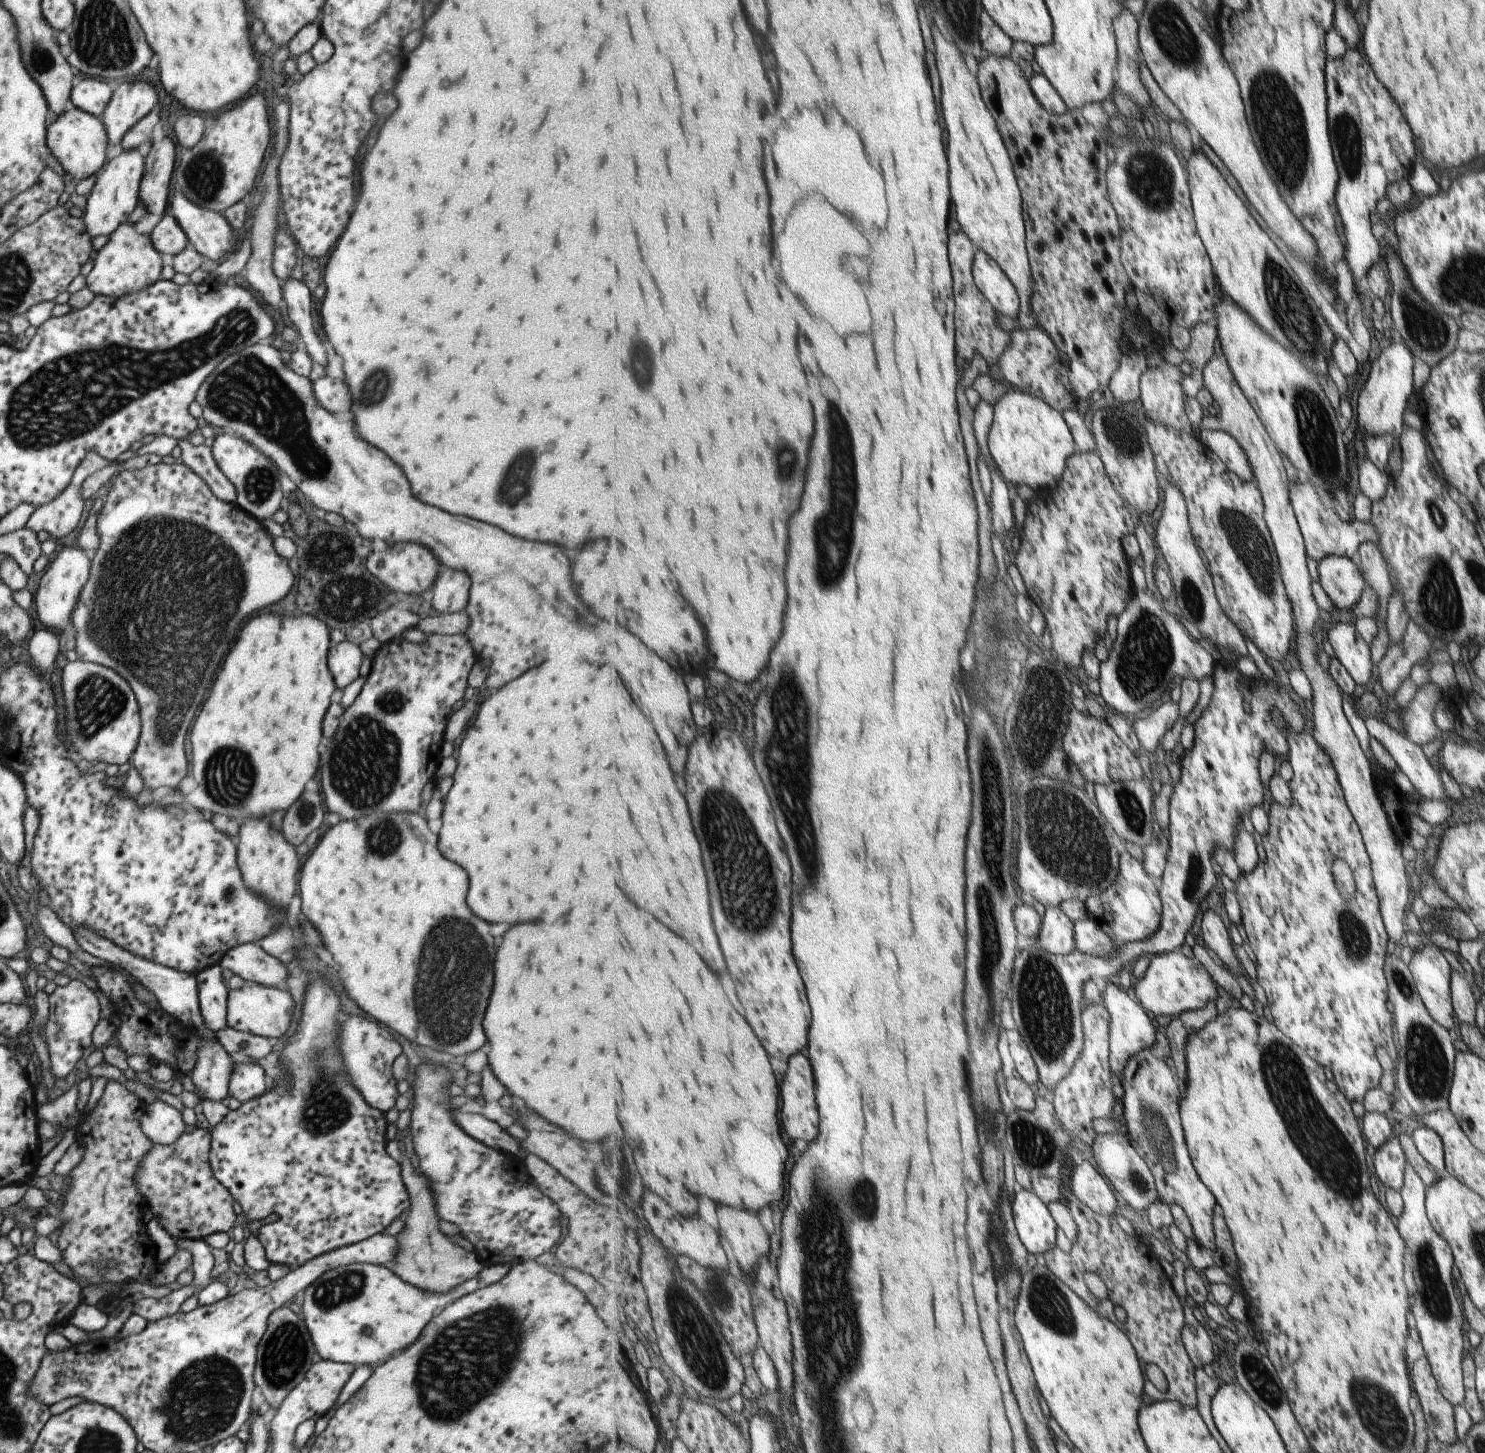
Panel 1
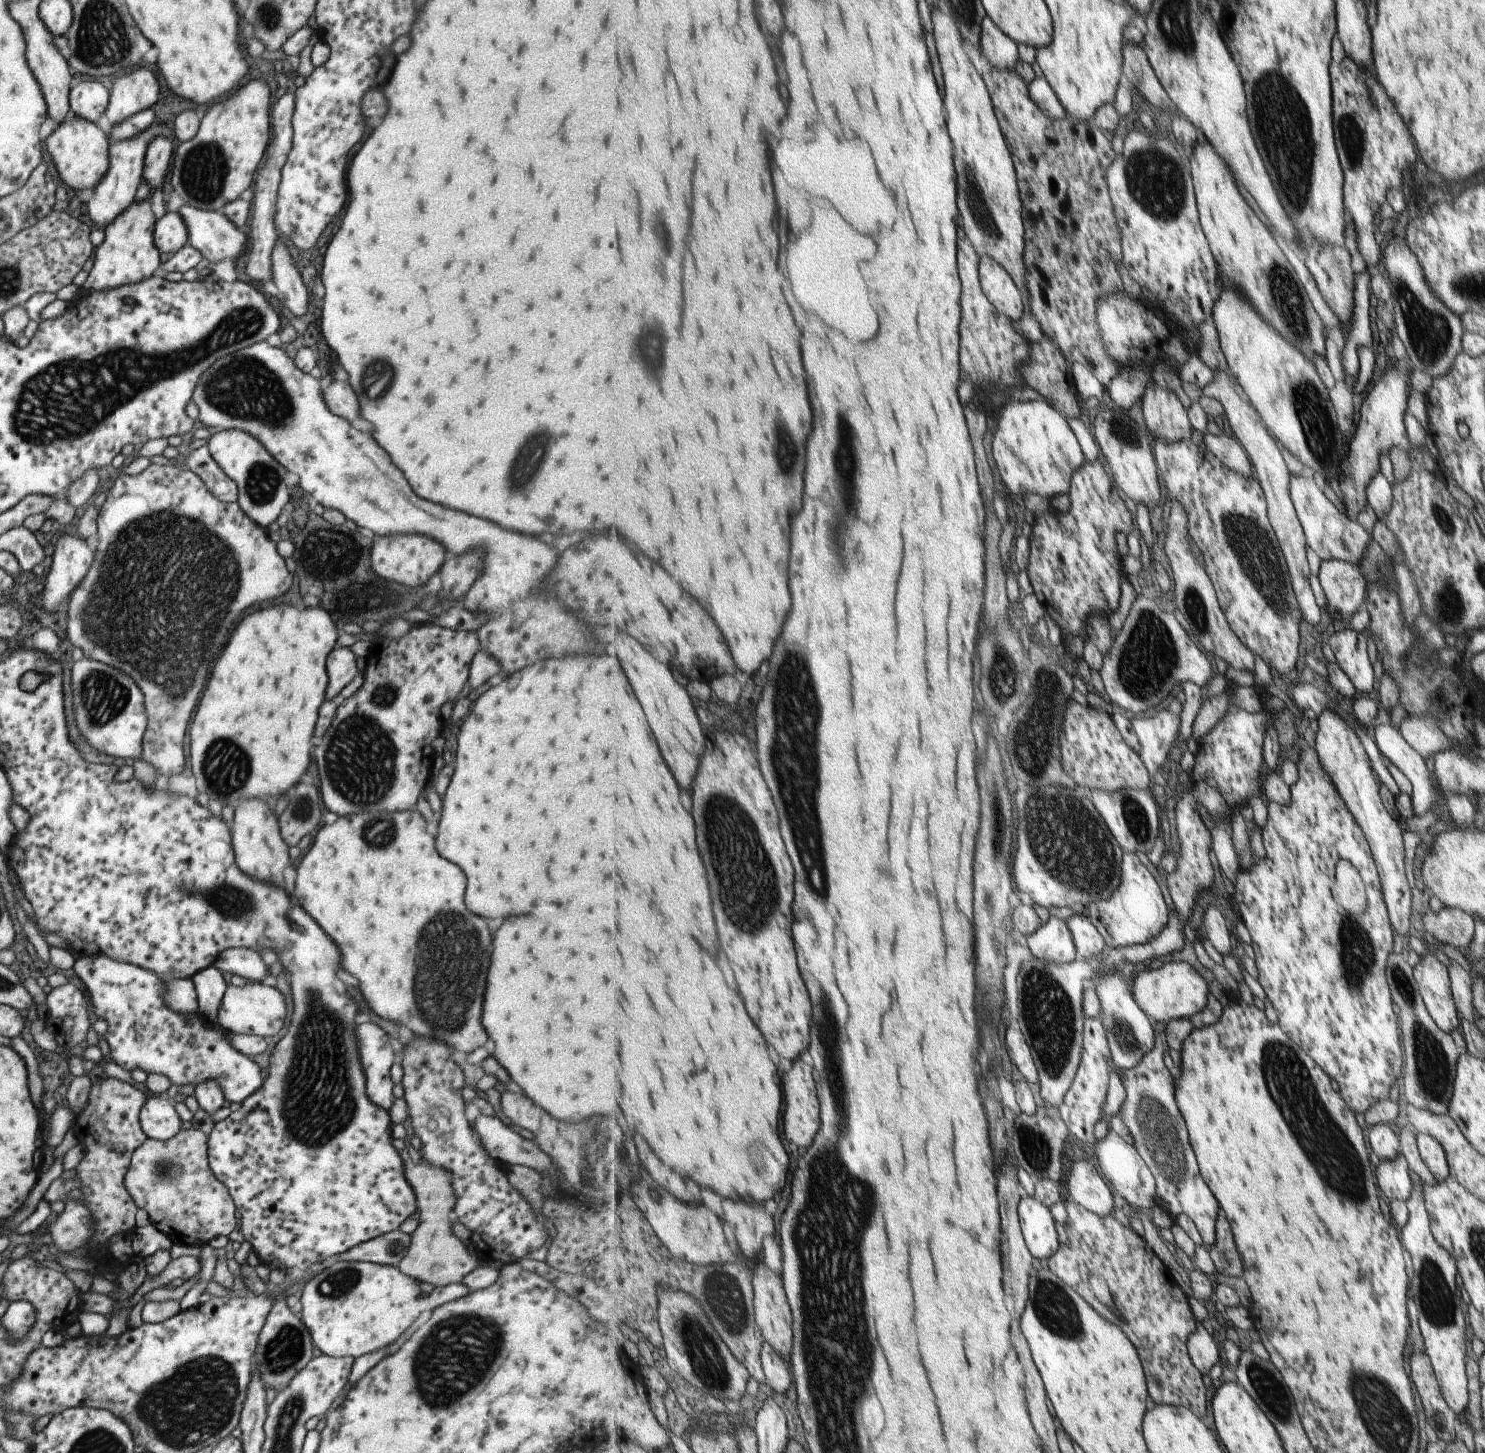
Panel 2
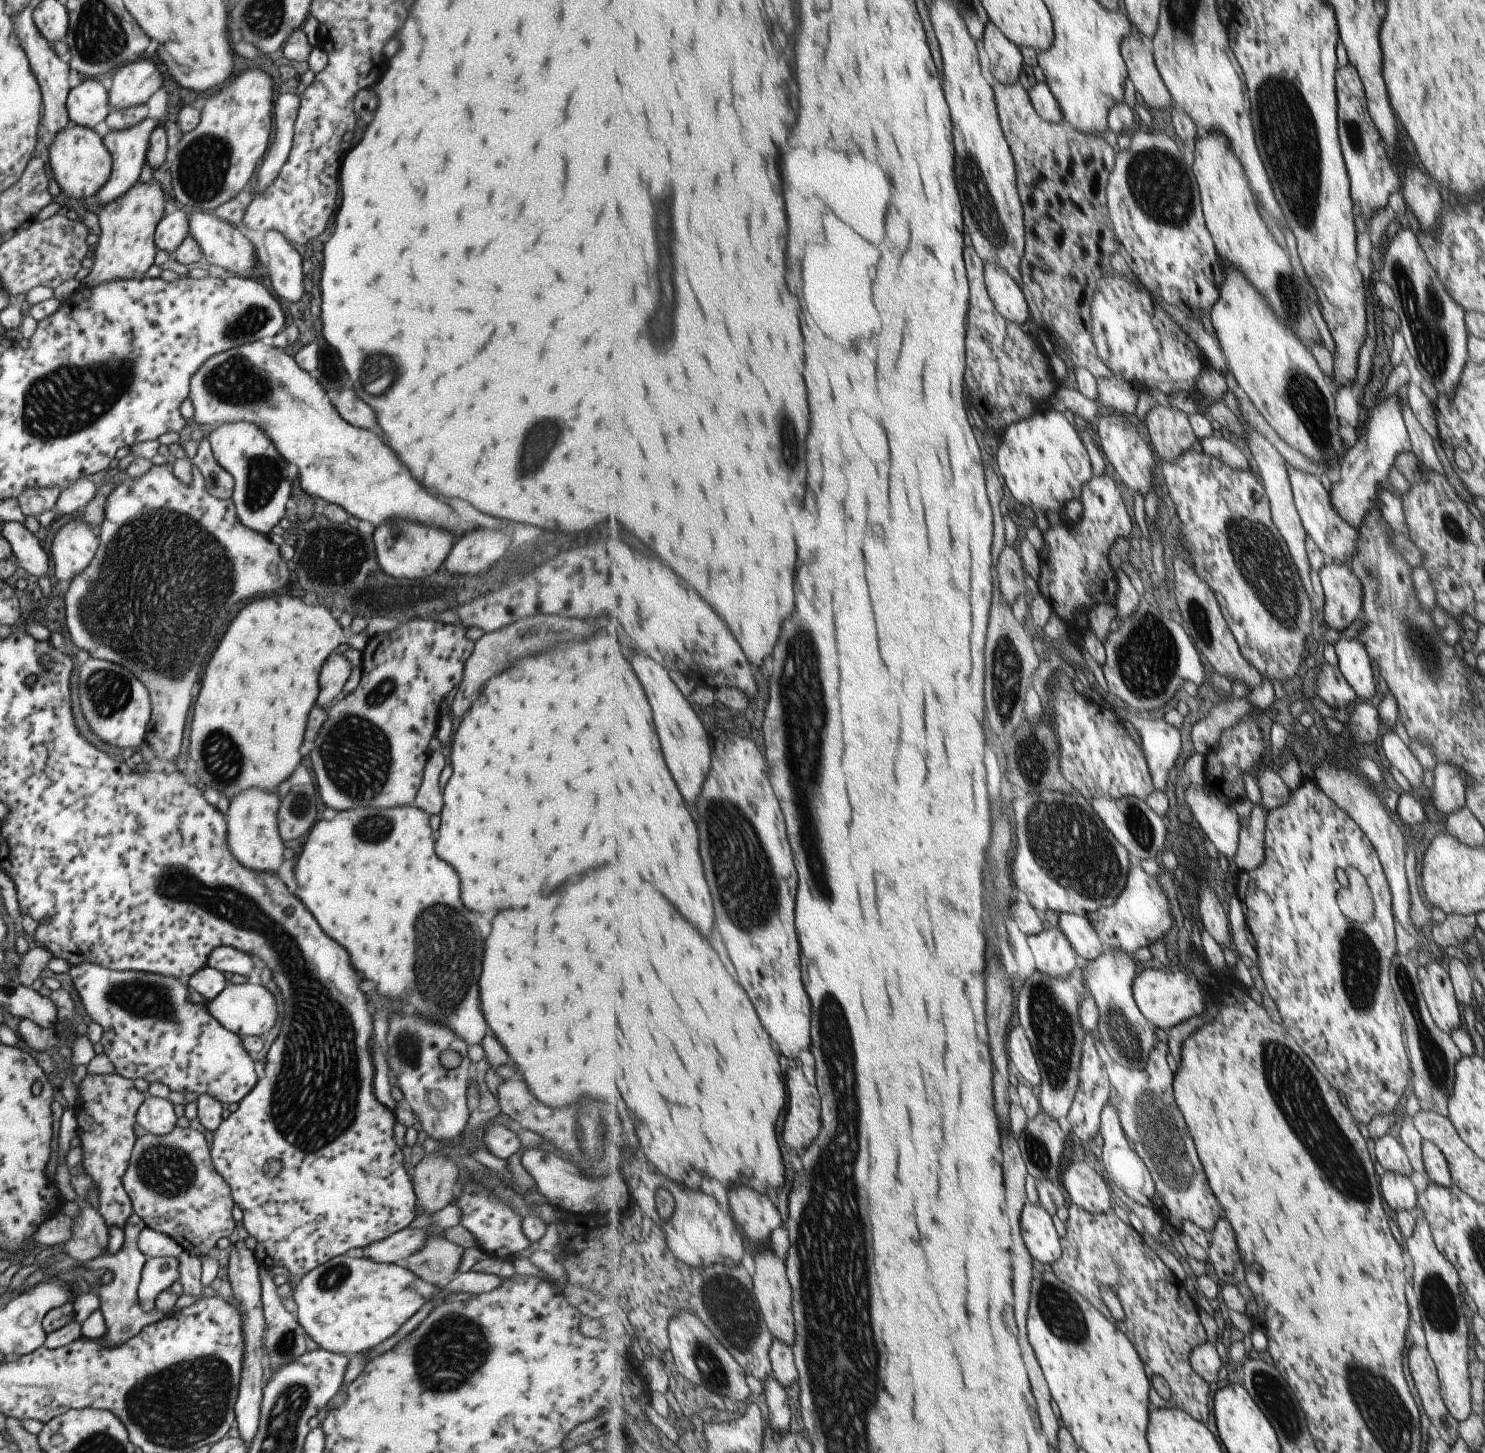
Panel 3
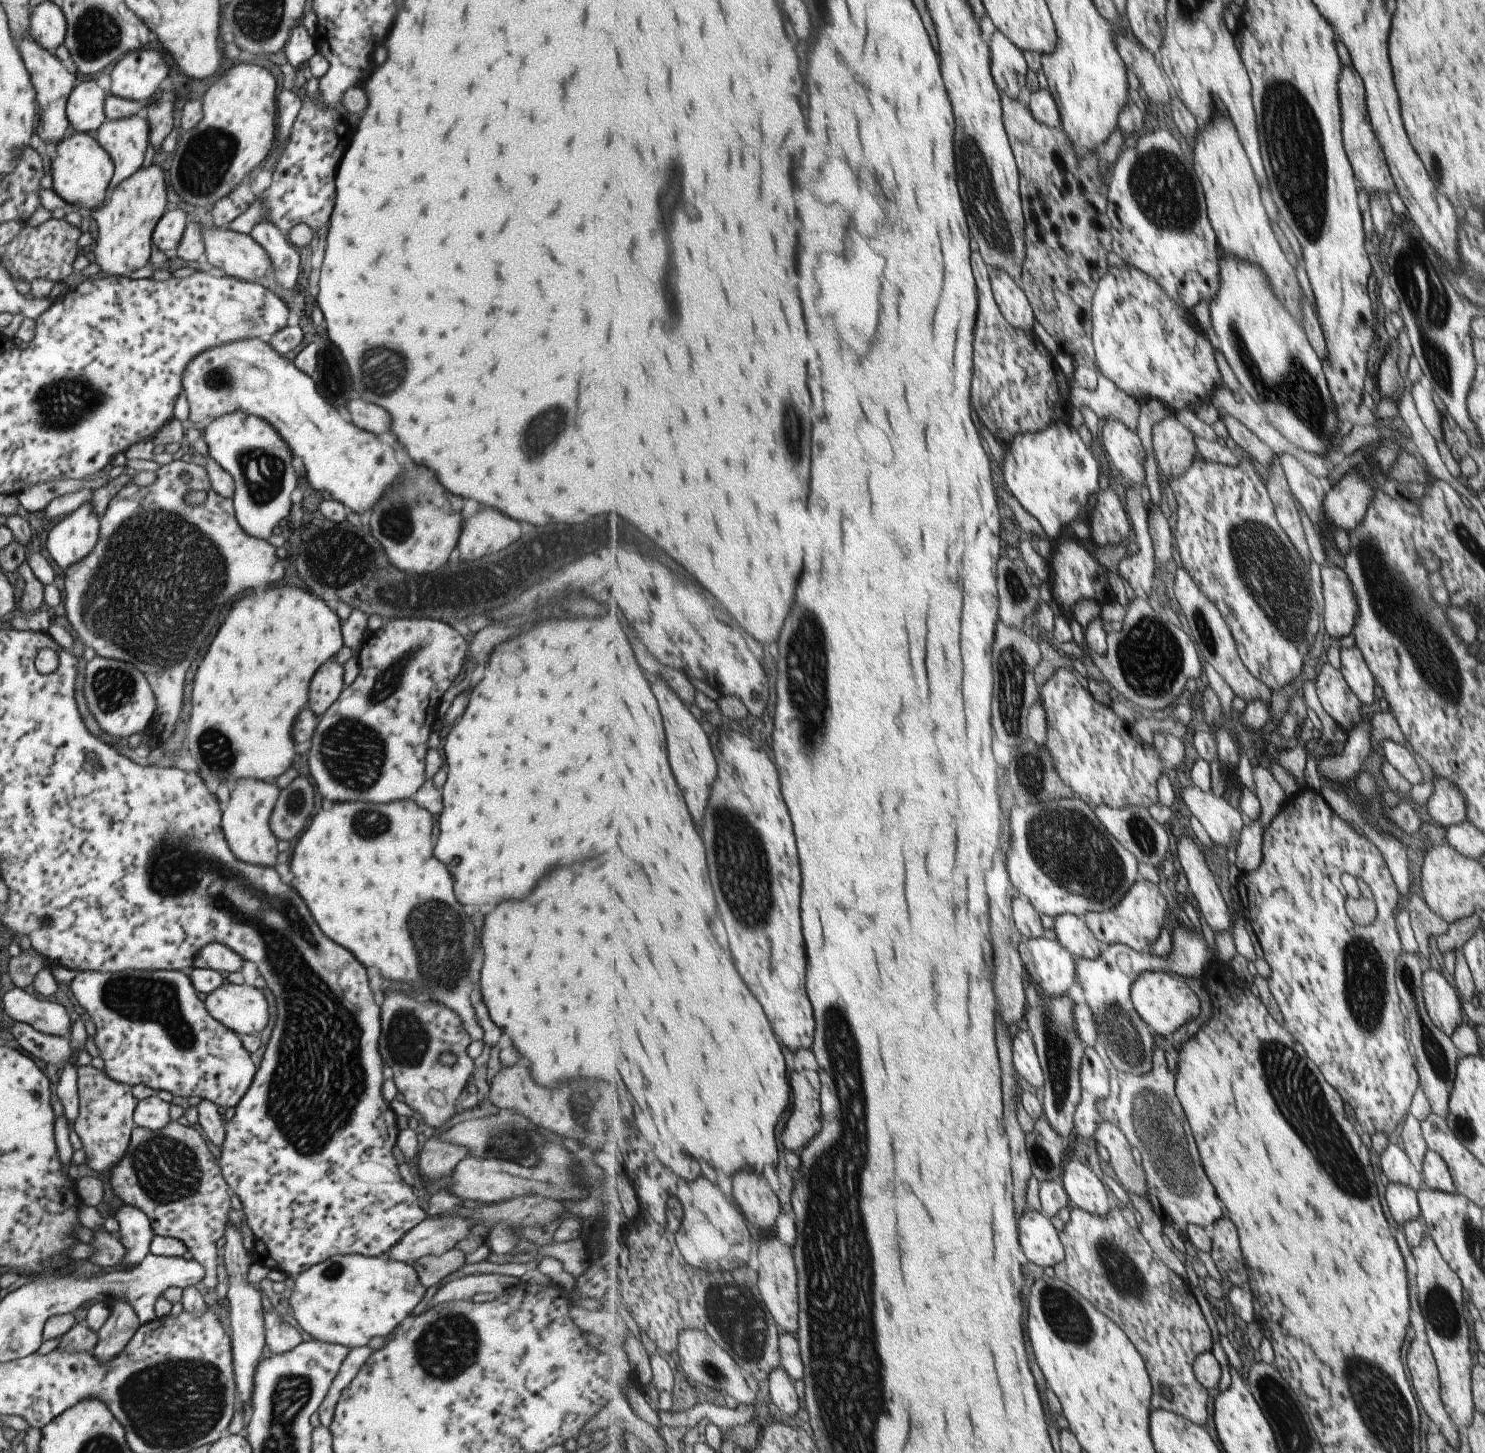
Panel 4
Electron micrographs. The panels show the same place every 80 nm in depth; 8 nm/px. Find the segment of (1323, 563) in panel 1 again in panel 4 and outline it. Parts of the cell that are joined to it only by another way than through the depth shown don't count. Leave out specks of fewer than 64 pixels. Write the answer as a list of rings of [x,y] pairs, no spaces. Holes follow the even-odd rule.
[[[1331,564],[1320,566],[1322,597],[1324,600],[1325,630],[1331,638],[1346,637],[1352,634],[1356,600],[1345,571]]]

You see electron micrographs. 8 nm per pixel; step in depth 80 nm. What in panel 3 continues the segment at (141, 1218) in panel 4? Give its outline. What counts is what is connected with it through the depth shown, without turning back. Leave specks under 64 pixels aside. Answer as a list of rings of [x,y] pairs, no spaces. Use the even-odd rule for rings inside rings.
[[[135,1213],[129,1215],[128,1218],[125,1219],[121,1228],[123,1231],[123,1244],[121,1244],[121,1248],[119,1248],[115,1254],[103,1254],[103,1256],[97,1256],[97,1258],[93,1258],[93,1260],[87,1260],[87,1262],[84,1260],[80,1262],[83,1263],[85,1270],[88,1269],[94,1271],[96,1269],[105,1268],[106,1270],[111,1271],[113,1275],[112,1281],[109,1284],[103,1285],[102,1287],[99,1286],[98,1290],[95,1291],[95,1294],[98,1296],[98,1300],[100,1301],[98,1309],[102,1312],[103,1334],[101,1338],[105,1347],[118,1347],[122,1343],[127,1342],[127,1340],[129,1340],[133,1335],[136,1335],[145,1325],[153,1323],[173,1312],[173,1308],[171,1308],[168,1313],[161,1313],[155,1308],[146,1312],[142,1311],[137,1304],[136,1288],[140,1279],[140,1270],[142,1269],[144,1260],[146,1259],[138,1247],[138,1238],[140,1232],[145,1227],[146,1224],[143,1220],[141,1220],[141,1218],[139,1218],[139,1216]]]

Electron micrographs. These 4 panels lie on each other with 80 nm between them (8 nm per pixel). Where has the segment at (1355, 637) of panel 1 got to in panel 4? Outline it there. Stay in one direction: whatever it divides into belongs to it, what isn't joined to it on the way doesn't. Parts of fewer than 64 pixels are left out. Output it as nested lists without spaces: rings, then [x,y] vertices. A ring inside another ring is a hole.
[[[1357,647],[1339,649],[1341,674],[1346,678],[1348,686],[1353,694],[1365,704],[1371,704],[1375,700],[1375,682],[1363,655]]]

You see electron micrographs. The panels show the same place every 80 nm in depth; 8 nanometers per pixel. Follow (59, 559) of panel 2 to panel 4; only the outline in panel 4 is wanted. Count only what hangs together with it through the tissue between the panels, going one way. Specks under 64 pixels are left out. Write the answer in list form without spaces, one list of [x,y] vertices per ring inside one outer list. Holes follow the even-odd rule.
[[[85,502],[47,532],[45,550],[65,572],[71,564],[89,556],[97,543],[99,526],[99,519],[91,512],[91,504]]]

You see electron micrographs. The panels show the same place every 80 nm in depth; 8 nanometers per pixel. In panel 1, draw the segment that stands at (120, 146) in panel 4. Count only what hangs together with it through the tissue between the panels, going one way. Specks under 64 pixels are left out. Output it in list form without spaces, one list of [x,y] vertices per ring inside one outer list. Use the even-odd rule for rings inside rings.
[[[135,148],[133,150],[118,149],[108,157],[105,167],[96,175],[94,186],[86,196],[83,212],[83,228],[89,240],[96,236],[109,235],[117,226],[127,221],[128,216],[138,204],[138,187],[143,177],[144,158]]]

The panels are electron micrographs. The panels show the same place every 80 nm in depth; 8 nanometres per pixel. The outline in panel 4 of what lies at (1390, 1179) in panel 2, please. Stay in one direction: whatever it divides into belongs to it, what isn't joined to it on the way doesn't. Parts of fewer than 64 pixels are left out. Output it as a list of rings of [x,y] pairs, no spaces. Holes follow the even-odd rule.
[[[1389,1183],[1383,1188],[1386,1201],[1386,1209],[1397,1228],[1410,1221],[1419,1219],[1419,1200],[1416,1199],[1417,1192],[1411,1188]]]

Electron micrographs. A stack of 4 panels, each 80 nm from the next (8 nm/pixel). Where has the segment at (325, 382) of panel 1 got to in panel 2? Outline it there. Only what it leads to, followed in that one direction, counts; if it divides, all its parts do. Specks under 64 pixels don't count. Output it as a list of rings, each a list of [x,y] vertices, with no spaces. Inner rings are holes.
[[[333,381],[326,389],[321,388],[328,409],[338,417],[353,422],[359,418],[359,406],[353,390],[343,381]]]

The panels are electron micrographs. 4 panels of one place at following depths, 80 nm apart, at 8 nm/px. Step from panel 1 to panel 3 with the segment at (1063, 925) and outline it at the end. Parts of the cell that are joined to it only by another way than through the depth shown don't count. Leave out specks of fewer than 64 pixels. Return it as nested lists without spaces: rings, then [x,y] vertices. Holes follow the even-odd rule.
[[[1051,927],[1042,933],[1027,936],[1036,968],[1048,977],[1068,979],[1077,968],[1077,953],[1063,931]]]

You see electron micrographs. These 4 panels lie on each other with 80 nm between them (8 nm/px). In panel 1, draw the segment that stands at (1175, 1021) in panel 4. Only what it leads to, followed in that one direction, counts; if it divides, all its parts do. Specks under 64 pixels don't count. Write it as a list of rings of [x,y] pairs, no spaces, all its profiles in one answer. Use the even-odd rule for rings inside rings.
[[[1180,951],[1149,956],[1150,963],[1145,975],[1135,986],[1135,995],[1151,1016],[1177,1016],[1189,1010],[1202,1010],[1215,1003],[1219,992],[1211,972],[1194,958]]]

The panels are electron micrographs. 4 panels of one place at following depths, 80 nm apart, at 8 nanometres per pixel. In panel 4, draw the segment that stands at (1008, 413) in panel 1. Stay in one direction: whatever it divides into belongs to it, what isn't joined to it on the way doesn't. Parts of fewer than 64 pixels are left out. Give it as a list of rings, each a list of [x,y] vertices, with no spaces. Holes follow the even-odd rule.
[[[1055,420],[1054,424],[1041,433],[1026,433],[1015,436],[1015,440],[1004,447],[1002,466],[1003,480],[1018,500],[1023,510],[1035,517],[1042,526],[1045,534],[1051,540],[1058,541],[1063,537],[1063,529],[1068,528],[1071,522],[1079,520],[1083,508],[1100,492],[1103,461],[1096,449],[1087,448],[1081,436],[1077,434],[1067,420]]]

